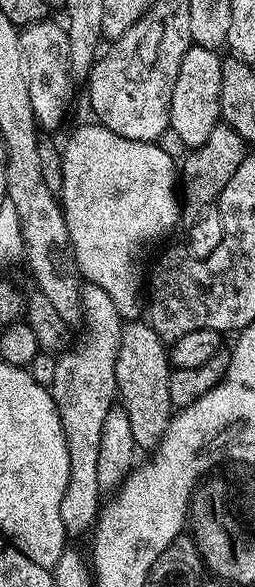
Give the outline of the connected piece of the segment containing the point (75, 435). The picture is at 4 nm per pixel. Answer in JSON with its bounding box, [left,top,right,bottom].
[51,282,123,536]

